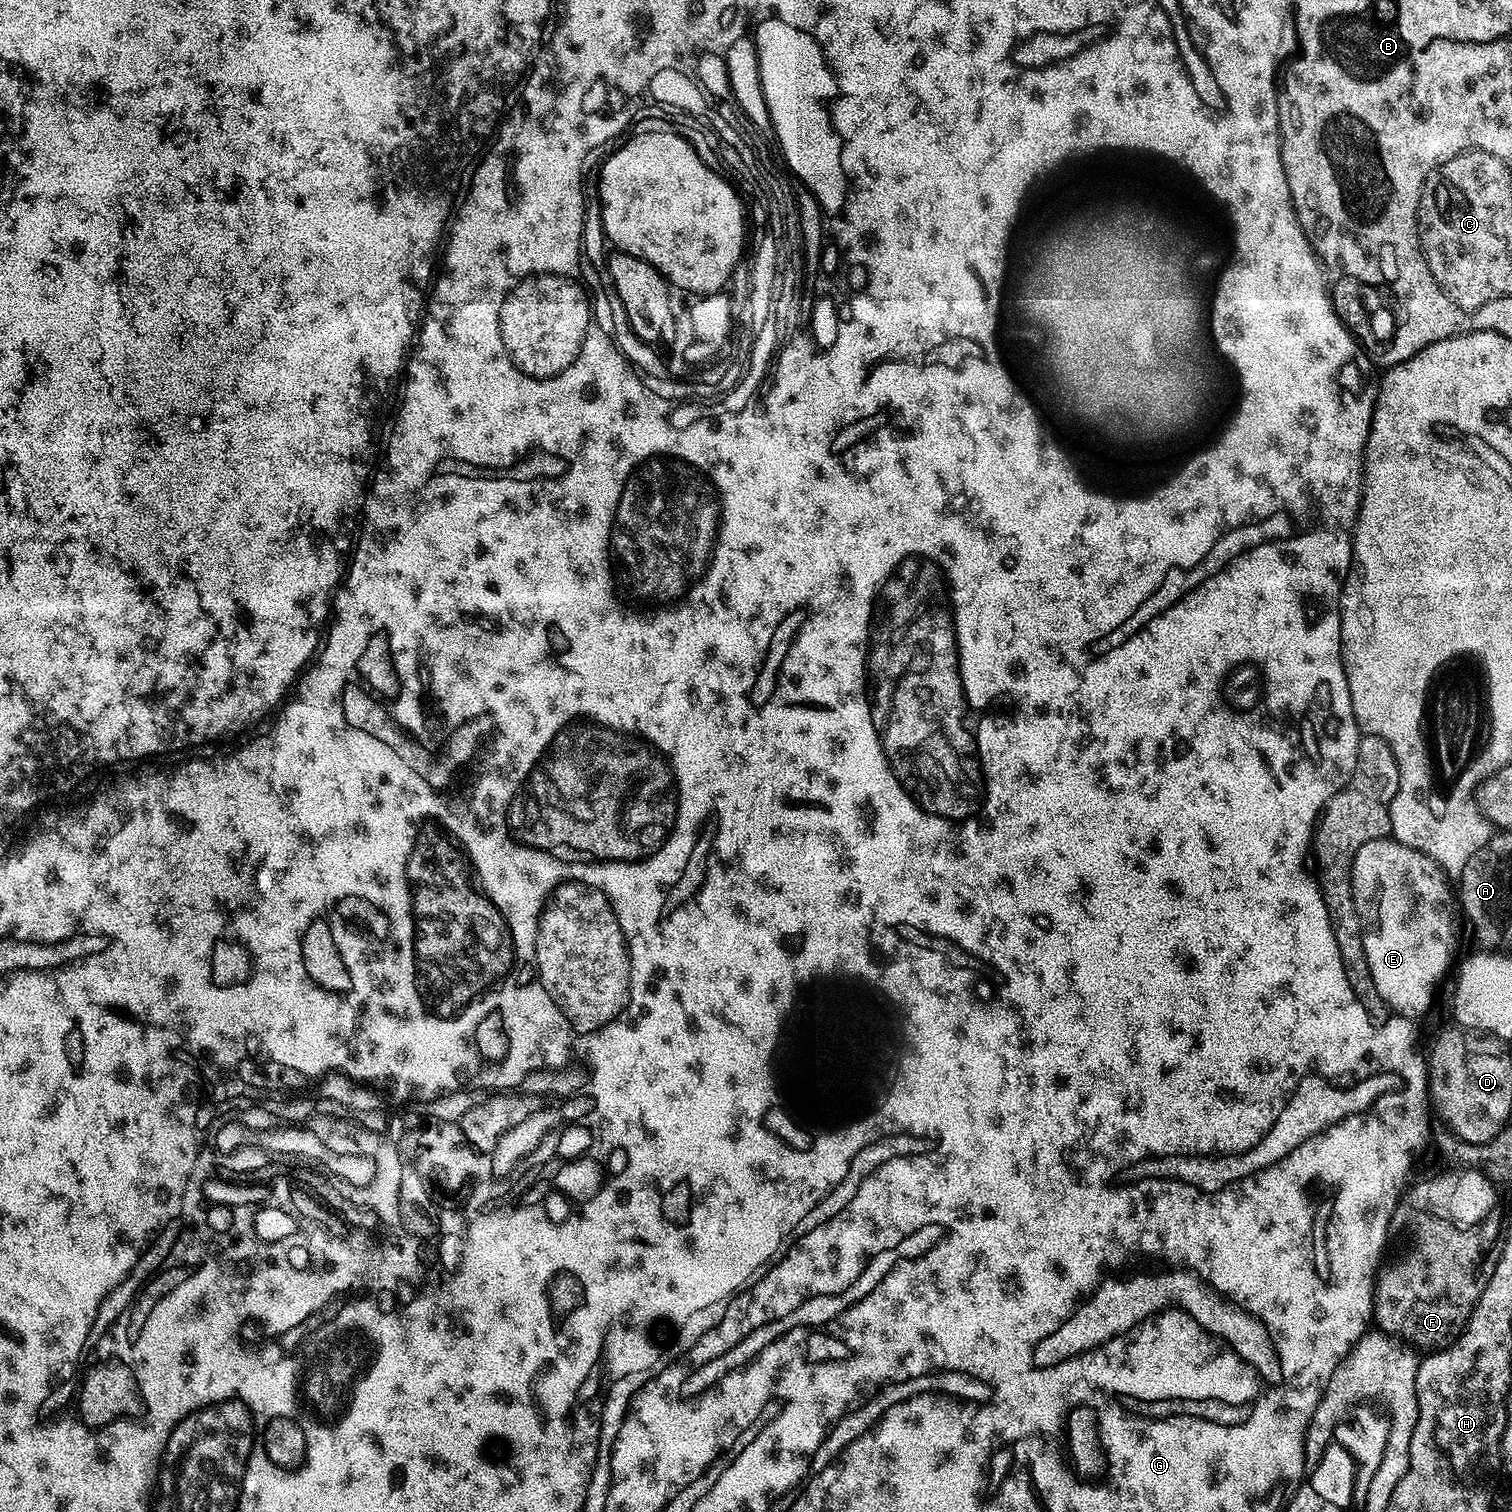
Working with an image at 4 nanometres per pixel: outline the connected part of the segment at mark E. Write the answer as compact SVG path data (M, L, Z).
M1374 838L1354 854L1354 866L1352 867L1352 897L1356 903L1356 909L1360 915L1360 926L1364 930L1364 957L1370 966L1370 978L1374 978L1374 986L1378 994L1383 998L1384 1003L1388 1005L1397 1017L1412 1018L1408 1016L1420 1016L1432 1004L1432 999L1436 996L1436 983L1448 972L1448 967L1452 964L1452 951L1456 948L1456 924L1452 921L1452 904L1454 908L1454 888L1450 885L1449 877L1444 871L1424 853L1416 849L1410 849L1402 845L1393 838Z

